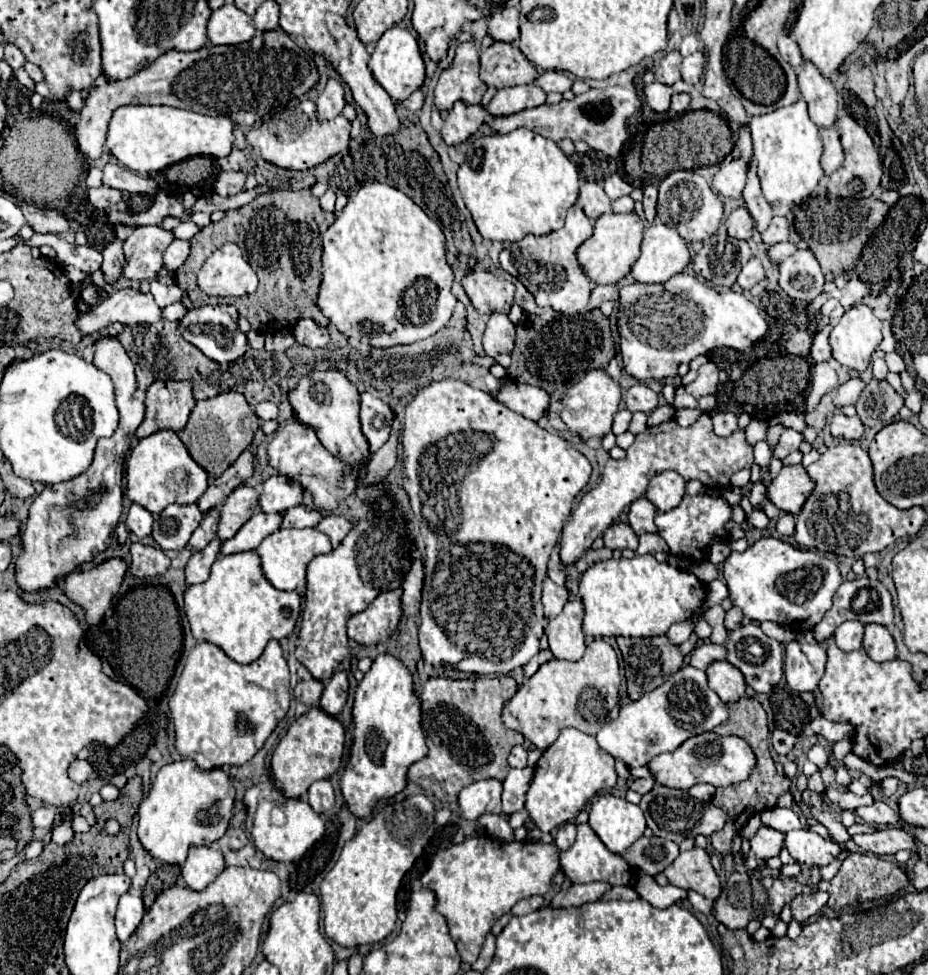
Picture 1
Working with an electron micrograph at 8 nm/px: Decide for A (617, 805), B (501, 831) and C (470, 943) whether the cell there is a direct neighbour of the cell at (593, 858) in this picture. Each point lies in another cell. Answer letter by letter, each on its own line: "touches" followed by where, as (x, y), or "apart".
A: touches (603, 842)
B: apart
C: touches (559, 861)

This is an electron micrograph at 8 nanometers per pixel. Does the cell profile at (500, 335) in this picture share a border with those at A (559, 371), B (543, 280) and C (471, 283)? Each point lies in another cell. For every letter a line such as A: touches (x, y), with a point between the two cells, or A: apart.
A: touches (514, 338)
B: apart
C: touches (498, 310)

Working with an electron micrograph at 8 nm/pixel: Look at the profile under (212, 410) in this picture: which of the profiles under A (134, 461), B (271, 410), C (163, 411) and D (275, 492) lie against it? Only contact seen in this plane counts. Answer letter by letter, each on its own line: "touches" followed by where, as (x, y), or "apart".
A: touches (191, 457)
B: touches (256, 414)
C: touches (188, 418)
D: apart

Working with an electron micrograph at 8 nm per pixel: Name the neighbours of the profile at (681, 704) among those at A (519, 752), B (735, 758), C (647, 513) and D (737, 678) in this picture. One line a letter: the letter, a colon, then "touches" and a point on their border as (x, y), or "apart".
A: apart
B: touches (679, 745)
C: apart
D: touches (714, 690)

